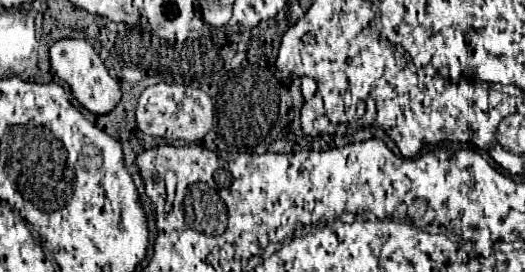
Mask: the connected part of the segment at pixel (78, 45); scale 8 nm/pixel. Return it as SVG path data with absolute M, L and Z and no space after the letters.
M60 39L50 47L50 65L52 71L70 85L72 95L78 99L78 103L82 107L86 107L90 113L102 115L102 113L110 113L122 93L120 93L120 85L118 81L108 73L106 65L102 63L100 55L94 51L94 47L82 39Z

